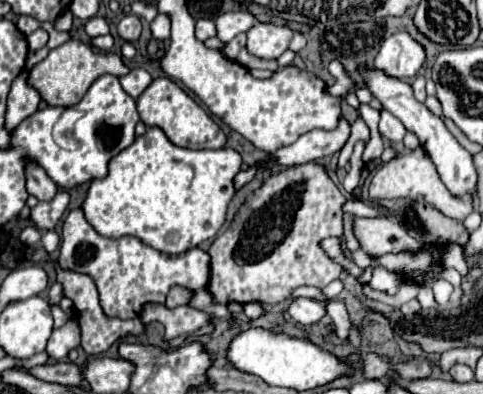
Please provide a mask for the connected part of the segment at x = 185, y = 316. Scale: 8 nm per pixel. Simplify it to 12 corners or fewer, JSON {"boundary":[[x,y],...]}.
{"boundary":[[145,305],[141,319],[165,325],[165,339],[195,333],[213,315],[193,309]]}

